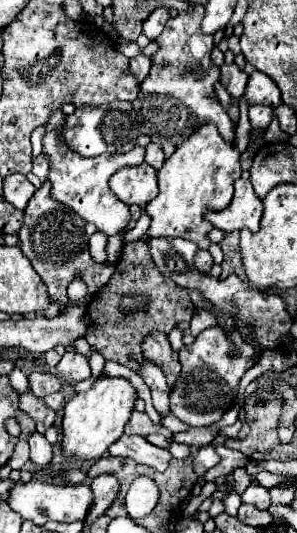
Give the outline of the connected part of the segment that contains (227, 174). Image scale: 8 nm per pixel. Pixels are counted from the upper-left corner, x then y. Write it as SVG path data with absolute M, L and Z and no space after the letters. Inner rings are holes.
M203 124L203 128L195 130L157 172L159 196L145 208L153 218L147 236L181 236L199 244L201 250L207 250L211 244L207 232L213 226L203 218L203 210L223 210L229 206L233 198L233 182L241 178L239 156L241 152L235 148L235 142L223 140L215 124Z

